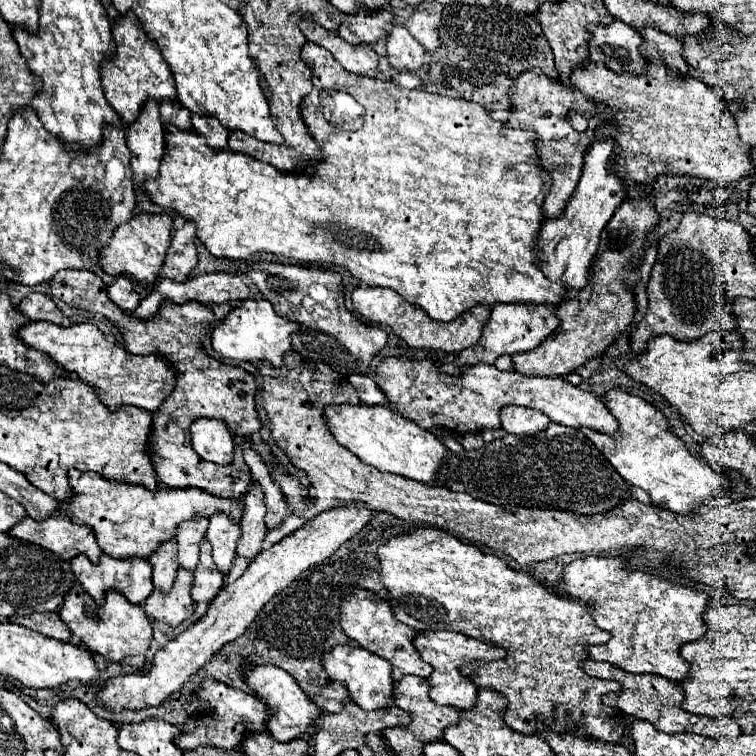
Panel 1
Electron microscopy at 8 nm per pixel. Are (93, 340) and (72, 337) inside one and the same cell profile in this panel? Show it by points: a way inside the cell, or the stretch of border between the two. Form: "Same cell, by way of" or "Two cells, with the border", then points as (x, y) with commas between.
Same cell, by way of (82, 340)

